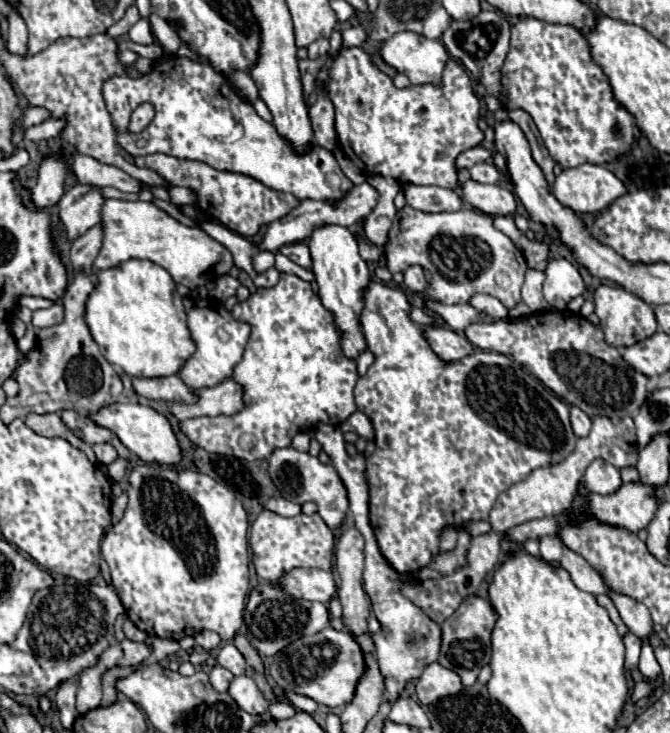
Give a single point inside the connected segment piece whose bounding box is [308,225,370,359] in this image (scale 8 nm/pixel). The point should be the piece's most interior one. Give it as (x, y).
(341, 273)

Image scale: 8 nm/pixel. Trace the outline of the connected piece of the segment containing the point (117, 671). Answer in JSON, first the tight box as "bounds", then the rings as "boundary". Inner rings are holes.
{"bounds":[101,666,133,707],"boundary":[[[116,666],[110,671],[104,673],[102,677],[102,700],[101,706],[108,707],[110,703],[114,703],[117,700],[118,691],[116,691],[116,681],[127,677],[133,672],[133,668],[130,666]]]}

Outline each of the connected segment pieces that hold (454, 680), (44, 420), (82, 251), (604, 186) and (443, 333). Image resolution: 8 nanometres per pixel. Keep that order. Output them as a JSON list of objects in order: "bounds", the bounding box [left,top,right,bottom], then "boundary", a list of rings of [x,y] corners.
[{"bounds":[416,663,462,705],"boundary":[[[432,663],[416,681],[416,695],[422,705],[430,705],[436,699],[460,693],[462,687],[458,673],[442,667],[440,663]]]},{"bounds":[26,413,98,465],"boundary":[[[30,413],[30,415],[26,417],[26,425],[28,425],[32,431],[36,431],[38,435],[44,435],[44,437],[62,437],[62,439],[66,439],[70,445],[74,445],[74,447],[78,447],[80,451],[84,451],[86,457],[88,457],[94,465],[98,465],[98,459],[96,459],[92,447],[90,447],[88,443],[84,443],[82,439],[78,439],[78,437],[62,423],[62,419],[60,419],[58,413],[44,413],[44,415]]]},{"bounds":[70,223,102,273],"boundary":[[[102,223],[90,227],[84,235],[80,235],[74,243],[72,243],[72,251],[70,251],[70,261],[74,271],[86,271],[92,273],[92,263],[102,247]]]},{"bounds":[554,163,624,215],"boundary":[[[590,163],[562,171],[554,183],[556,199],[576,213],[598,215],[624,193],[624,183],[612,171]]]},{"bounds":[424,327,474,361],"boundary":[[[426,327],[424,335],[432,347],[432,351],[444,361],[456,361],[474,353],[474,345],[460,333],[450,327]]]}]

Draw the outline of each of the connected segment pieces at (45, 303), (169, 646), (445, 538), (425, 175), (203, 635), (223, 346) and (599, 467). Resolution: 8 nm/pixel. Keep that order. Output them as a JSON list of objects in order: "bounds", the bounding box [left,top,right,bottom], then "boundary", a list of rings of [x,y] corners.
[{"bounds":[24,297,54,311],"boundary":[[[24,297],[24,307],[36,311],[36,309],[42,309],[42,307],[52,307],[54,301],[50,299],[44,299],[44,297]]]},{"bounds":[145,637,180,665],"boundary":[[[155,637],[152,644],[152,655],[147,658],[145,663],[147,663],[147,665],[158,663],[158,661],[161,661],[160,659],[166,659],[166,657],[174,655],[178,649],[180,649],[180,647],[178,647],[176,640]]]},{"bounds":[440,527,458,553],"boundary":[[[448,527],[444,533],[442,533],[442,541],[440,541],[440,551],[446,553],[446,551],[452,551],[456,547],[456,539],[458,539],[458,531]]]},{"bounds":[322,47,484,189],"boundary":[[[342,47],[328,69],[328,77],[322,89],[328,93],[336,109],[336,133],[342,151],[366,175],[372,173],[394,177],[398,183],[456,189],[456,155],[466,149],[478,147],[484,141],[484,133],[478,127],[480,101],[472,89],[472,81],[466,69],[454,59],[446,63],[442,87],[410,85],[406,89],[398,89],[394,87],[394,81],[386,73],[382,73],[376,63],[372,63],[370,55],[362,47]]]},{"bounds":[194,631,220,651],"boundary":[[[200,631],[194,635],[194,641],[198,647],[206,649],[206,651],[212,651],[220,645],[220,637],[214,633],[214,631]]]},{"bounds":[178,297,250,389],"boundary":[[[212,297],[206,299],[184,299],[184,307],[188,313],[188,327],[190,333],[196,341],[196,351],[194,355],[186,361],[182,371],[178,373],[182,381],[192,387],[192,389],[204,389],[204,387],[214,387],[222,383],[224,379],[232,377],[234,367],[240,363],[246,341],[250,337],[250,327],[242,321],[236,321],[230,311],[226,311],[222,301],[216,301]]]},{"bounds":[584,459,622,495],"boundary":[[[596,459],[588,465],[584,473],[584,485],[590,493],[610,495],[622,485],[620,471],[612,463],[606,463],[604,459]]]}]

